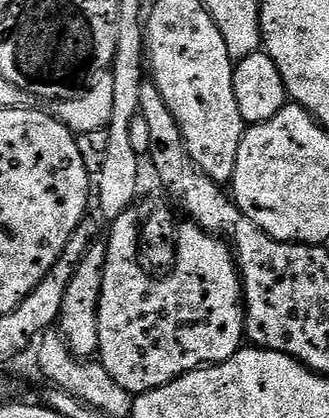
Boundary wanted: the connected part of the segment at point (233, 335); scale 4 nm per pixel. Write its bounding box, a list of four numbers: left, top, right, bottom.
[98,222,246,394]

